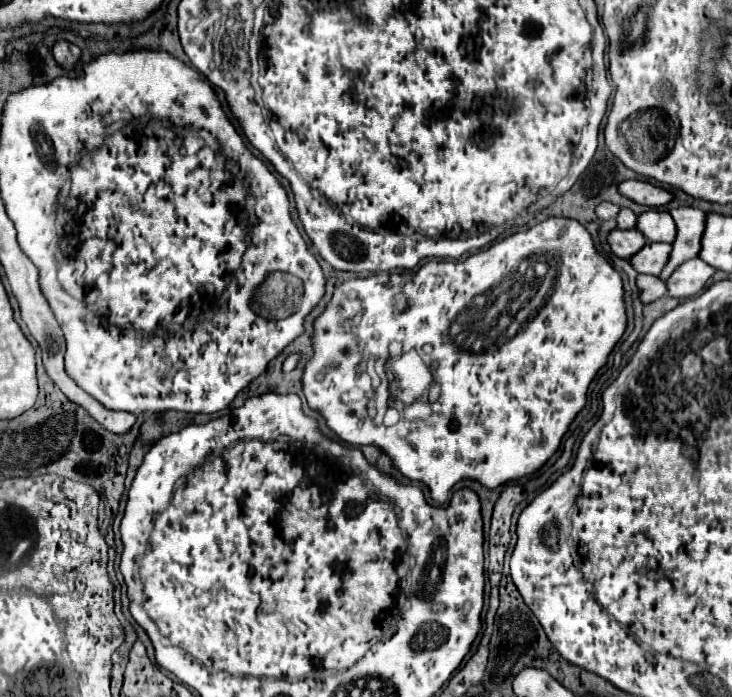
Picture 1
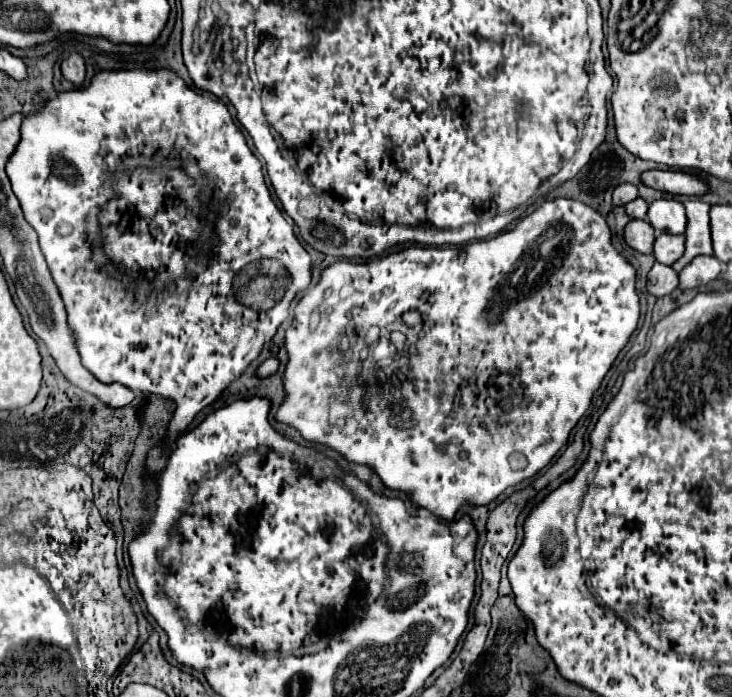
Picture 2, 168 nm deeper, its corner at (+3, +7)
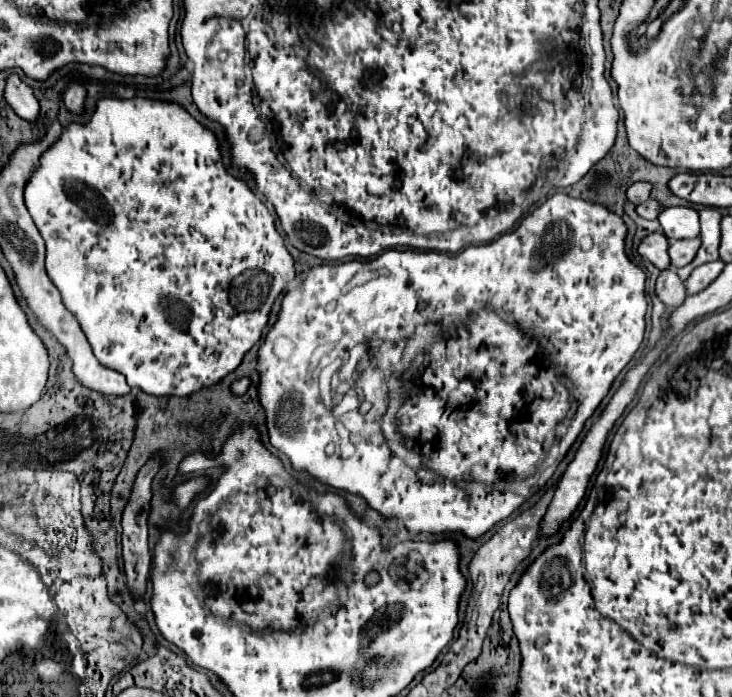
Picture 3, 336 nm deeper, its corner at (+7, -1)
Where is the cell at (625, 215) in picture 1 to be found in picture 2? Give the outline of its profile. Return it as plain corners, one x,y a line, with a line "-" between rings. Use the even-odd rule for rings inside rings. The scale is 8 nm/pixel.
637,197
637,199
633,199
633,203
627,203
627,205
625,205
625,211
627,211
627,215
633,217
633,219
645,219
647,203
645,203
641,197

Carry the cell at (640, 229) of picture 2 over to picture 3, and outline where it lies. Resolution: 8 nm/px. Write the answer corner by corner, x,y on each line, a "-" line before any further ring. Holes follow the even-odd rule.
651,233
649,237
645,237
639,245
639,255
649,259
657,269
669,269
671,259
669,259
669,239
663,233

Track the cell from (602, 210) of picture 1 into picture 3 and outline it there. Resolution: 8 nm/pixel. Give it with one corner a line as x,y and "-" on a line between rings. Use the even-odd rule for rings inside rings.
643,181
643,183
633,183
629,189
627,189
627,199
635,205
639,203
645,203
649,199
649,193
651,193
651,183

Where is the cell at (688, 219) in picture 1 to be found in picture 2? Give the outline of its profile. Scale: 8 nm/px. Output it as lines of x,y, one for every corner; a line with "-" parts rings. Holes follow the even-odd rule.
701,199
683,201
687,213
687,229
685,229
685,255
677,259
671,267
681,271
693,257
711,255
711,235
709,235
709,203

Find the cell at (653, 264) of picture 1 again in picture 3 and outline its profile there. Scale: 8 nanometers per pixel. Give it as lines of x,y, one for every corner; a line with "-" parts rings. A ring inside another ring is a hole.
695,237
695,239
681,239
681,241
671,243
671,247
669,247
671,267
679,269
679,267
691,263
693,257
697,255
697,247
701,247
701,239
699,237

